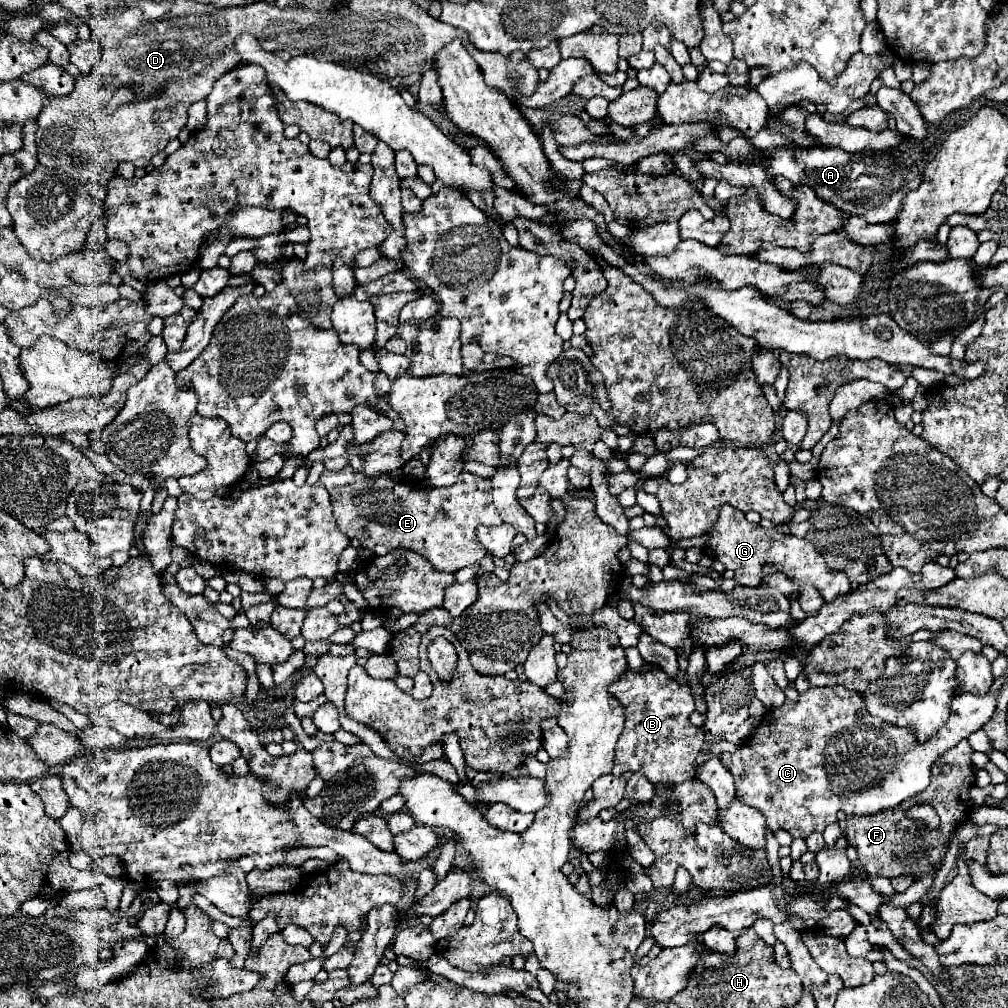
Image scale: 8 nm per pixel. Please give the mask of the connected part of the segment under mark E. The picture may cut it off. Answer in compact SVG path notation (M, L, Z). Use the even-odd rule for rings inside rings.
M350 467L340 471L324 469L320 481L330 493L338 529L346 537L358 539L360 547L376 555L386 555L388 549L394 547L416 551L438 571L446 573L476 565L486 555L486 549L476 539L478 525L502 523L492 505L490 481L468 471L462 471L458 481L450 487L428 487L414 479L394 481L388 473L366 477L354 473Z

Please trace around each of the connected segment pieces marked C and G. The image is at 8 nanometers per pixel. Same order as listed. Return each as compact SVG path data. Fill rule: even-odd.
M810 687L806 693L800 693L798 701L788 701L768 711L762 717L762 723L756 727L752 739L736 753L722 753L720 761L730 769L738 799L750 807L760 809L772 831L786 829L794 839L806 839L810 833L824 829L836 821L838 811L846 815L872 815L882 809L900 805L906 797L918 795L930 785L930 767L932 763L974 731L982 729L996 709L996 697L1000 689L988 691L984 697L962 693L952 699L952 709L948 721L934 733L928 741L916 741L912 729L896 729L872 717L864 705L860 693L850 689L828 689L828 687Z
M732 505L720 507L720 519L716 525L708 531L708 547L704 545L704 555L720 561L726 569L732 569L736 575L736 581L740 581L746 587L758 587L764 583L764 565L778 567L780 573L784 573L794 583L794 593L800 595L802 585L812 585L818 589L824 601L832 601L838 595L846 595L850 589L850 581L844 573L830 573L824 557L814 549L812 543L806 539L798 539L788 533L780 533L776 529L764 529L762 525L748 523L744 513L734 509Z

